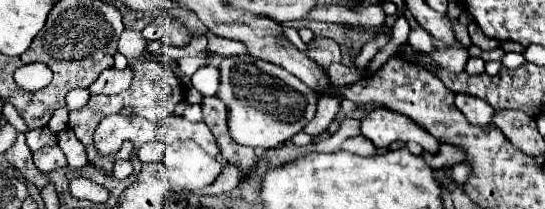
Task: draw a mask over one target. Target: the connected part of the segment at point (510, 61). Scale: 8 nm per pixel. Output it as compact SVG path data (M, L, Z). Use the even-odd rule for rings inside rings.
M508 52L505 53L501 59L501 63L507 68L515 69L516 67L519 67L520 65L526 63L526 60L521 53Z

